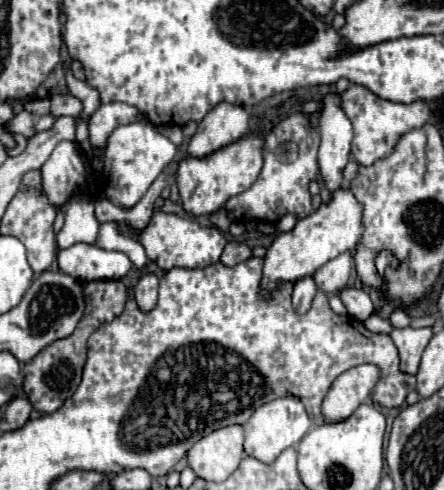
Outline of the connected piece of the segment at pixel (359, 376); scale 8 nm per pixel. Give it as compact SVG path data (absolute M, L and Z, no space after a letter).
M372 364L356 366L346 370L330 386L322 402L322 420L324 424L344 422L362 402L368 400L372 386L378 380L378 370Z

